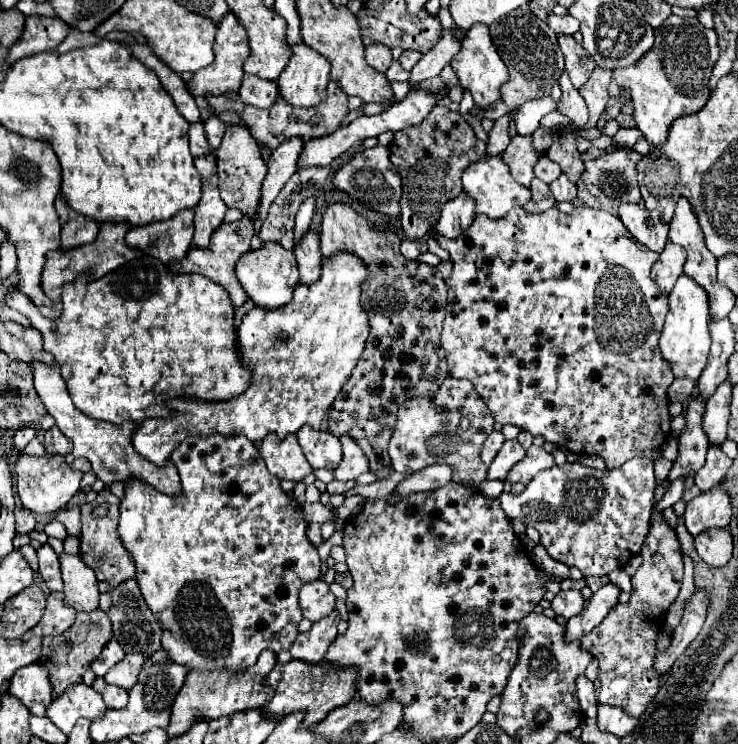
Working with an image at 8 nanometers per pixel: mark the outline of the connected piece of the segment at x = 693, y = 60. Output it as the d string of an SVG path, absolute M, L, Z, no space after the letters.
M670 16L656 28L654 48L640 58L636 66L614 72L614 82L632 94L636 128L652 146L660 146L668 138L668 128L676 118L694 114L704 108L710 98L710 74L718 60L718 36L712 28L704 28L696 18Z

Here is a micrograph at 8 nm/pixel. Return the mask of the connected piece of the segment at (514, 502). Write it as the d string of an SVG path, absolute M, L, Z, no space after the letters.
M635 457L616 470L594 470L580 462L566 462L564 466L554 466L536 474L522 494L502 494L498 500L508 518L518 518L526 526L534 526L540 532L540 544L554 560L570 568L578 568L584 576L604 576L616 568L624 568L626 560L640 552L648 534L654 490L654 462L648 458Z

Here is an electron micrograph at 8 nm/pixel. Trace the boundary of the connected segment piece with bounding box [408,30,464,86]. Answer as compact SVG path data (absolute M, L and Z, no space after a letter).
M442 30L440 42L420 58L420 62L410 70L410 86L416 86L428 78L436 78L446 64L460 52L460 38L464 34L460 30Z

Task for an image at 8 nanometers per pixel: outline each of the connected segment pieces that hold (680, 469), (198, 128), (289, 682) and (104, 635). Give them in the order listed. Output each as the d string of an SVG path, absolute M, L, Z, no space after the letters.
M692 398L686 410L686 428L682 430L680 442L678 442L678 458L674 460L672 470L668 474L670 482L674 482L682 474L696 472L704 466L706 450L710 444L702 430L702 414L704 414L702 400Z
M196 122L196 124L190 124L190 152L194 158L198 156L204 156L204 154L212 154L214 150L208 146L208 140L206 140L206 134L204 134L204 126L202 122Z
M290 660L288 664L284 666L274 666L274 670L266 676L266 684L274 690L274 698L270 700L270 704L264 708L264 716L268 718L282 718L282 716L288 716L292 712L298 712L302 710L306 716L304 716L304 722L302 726L304 728L312 728L314 724L318 724L322 718L326 718L328 712L332 712L334 708L338 706L344 706L348 704L352 698L354 698L354 692L356 692L356 668L346 668L346 670L332 670L332 666L328 666L326 662L322 664L306 664L302 660Z
M100 608L94 612L78 612L74 624L60 636L46 636L42 638L42 658L40 662L50 672L50 682L54 688L54 696L64 694L68 686L80 684L84 672L90 668L92 658L100 656L100 650L110 642L112 638L112 626L106 618L106 612Z

